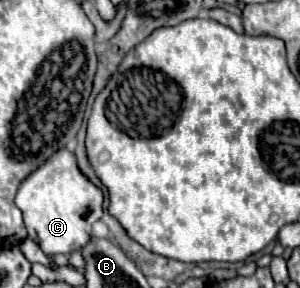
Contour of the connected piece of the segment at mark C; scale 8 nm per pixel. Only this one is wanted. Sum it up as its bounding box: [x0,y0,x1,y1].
[16,149,102,257]

